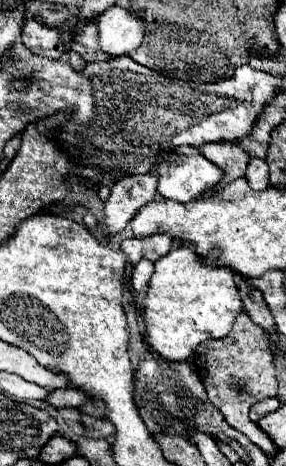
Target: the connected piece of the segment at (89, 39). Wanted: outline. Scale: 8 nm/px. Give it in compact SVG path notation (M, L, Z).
M87 22L85 30L73 40L71 34L65 34L65 40L69 42L69 48L83 56L85 62L111 62L115 56L107 54L99 46L99 30L95 22Z

